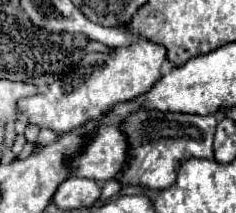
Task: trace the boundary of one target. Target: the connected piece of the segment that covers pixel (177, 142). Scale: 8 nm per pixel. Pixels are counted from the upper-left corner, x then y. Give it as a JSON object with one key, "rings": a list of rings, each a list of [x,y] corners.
{"rings":[[[137,112],[129,116],[121,130],[131,144],[129,168],[119,174],[121,184],[139,184],[155,190],[171,186],[177,178],[179,166],[187,158],[213,158],[213,134],[217,118],[197,114],[173,114],[173,112]]]}

